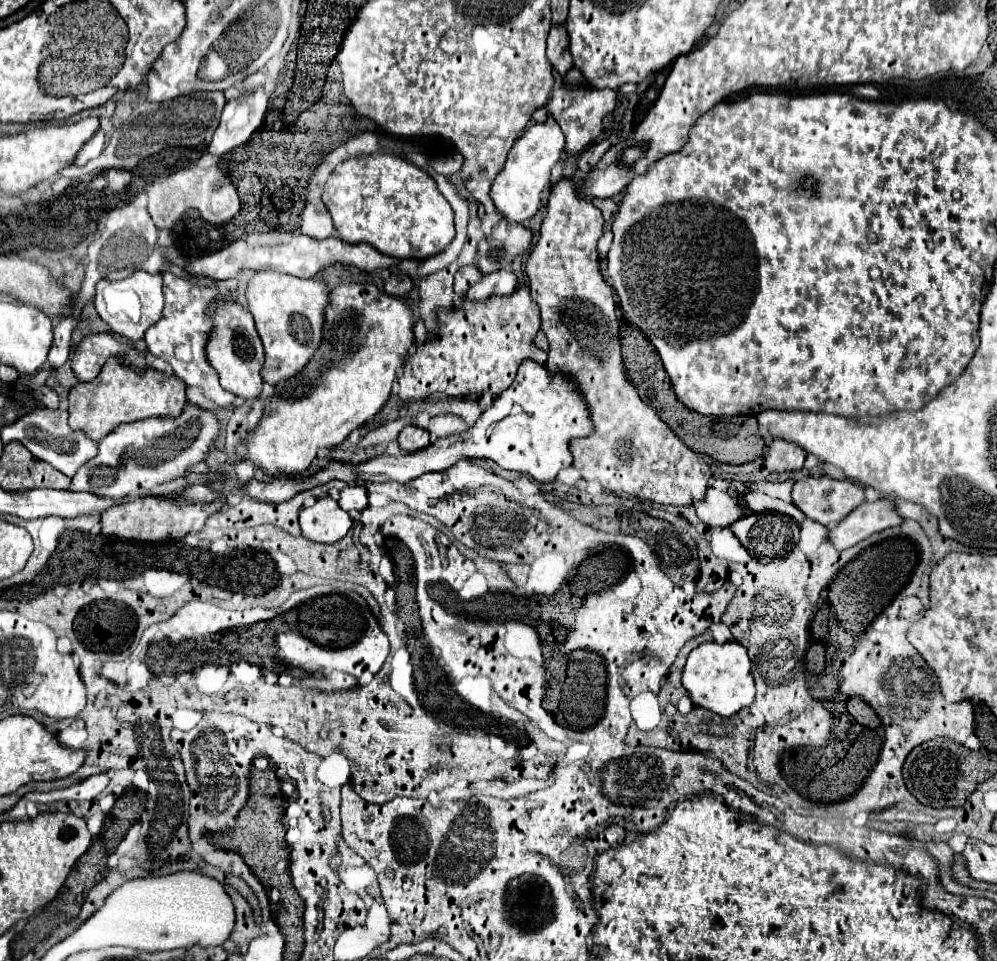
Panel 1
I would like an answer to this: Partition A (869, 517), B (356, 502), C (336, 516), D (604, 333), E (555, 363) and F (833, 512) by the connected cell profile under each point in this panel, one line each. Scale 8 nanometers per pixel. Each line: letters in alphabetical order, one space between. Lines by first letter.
A
B
C
D E
F

